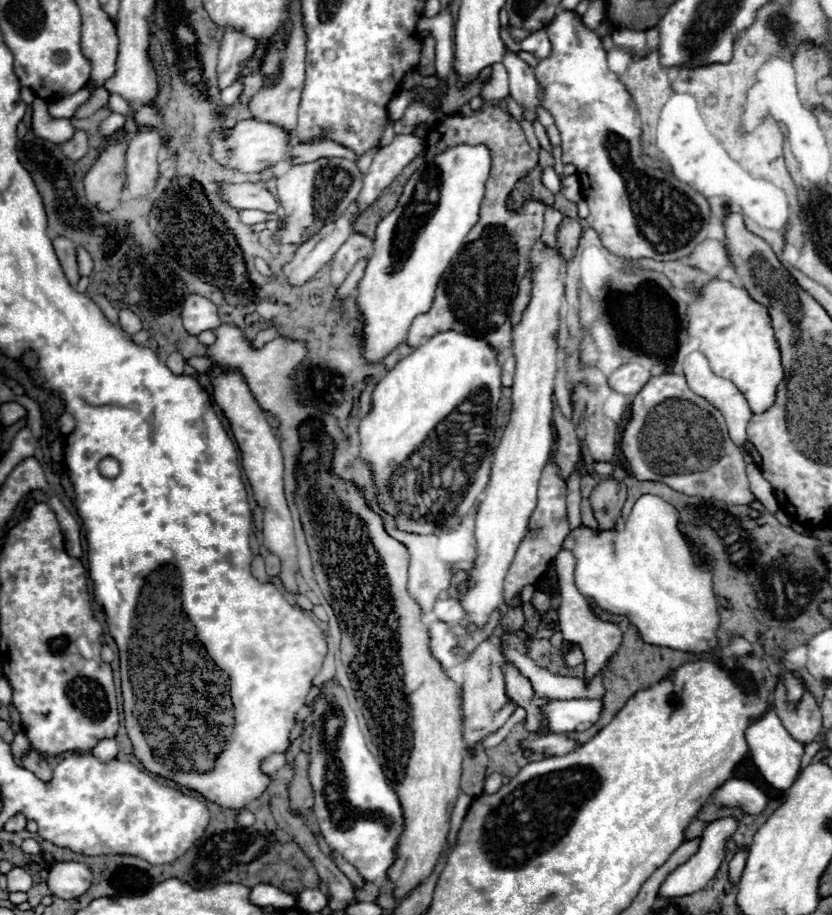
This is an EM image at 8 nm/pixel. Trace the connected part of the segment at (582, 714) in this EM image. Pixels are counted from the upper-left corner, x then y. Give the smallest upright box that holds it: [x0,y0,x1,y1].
[542,699,602,733]

